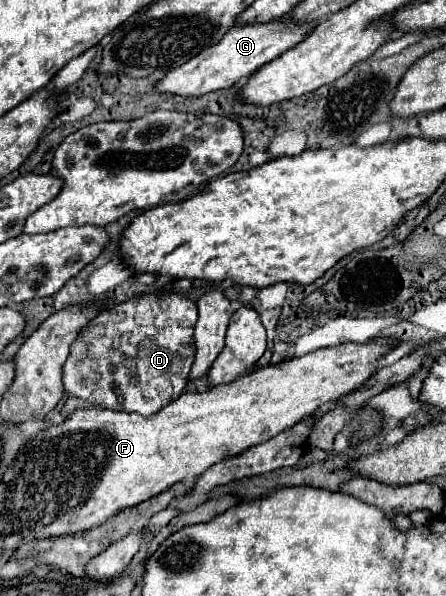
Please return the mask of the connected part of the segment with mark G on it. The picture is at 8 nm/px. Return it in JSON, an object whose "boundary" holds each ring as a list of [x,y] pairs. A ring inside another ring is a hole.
{"boundary":[[[285,17],[277,19],[277,21],[269,21],[269,23],[233,25],[229,29],[229,33],[225,33],[225,37],[217,45],[203,49],[199,55],[195,55],[185,65],[169,71],[167,77],[157,85],[157,89],[163,93],[199,97],[199,95],[205,95],[205,93],[211,93],[217,89],[227,89],[227,87],[235,85],[237,81],[253,75],[265,63],[273,61],[275,57],[279,57],[287,49],[301,43],[307,37],[307,33],[311,31],[311,25],[309,25],[309,29],[285,29],[285,25],[281,25],[281,21],[285,21]]]}

